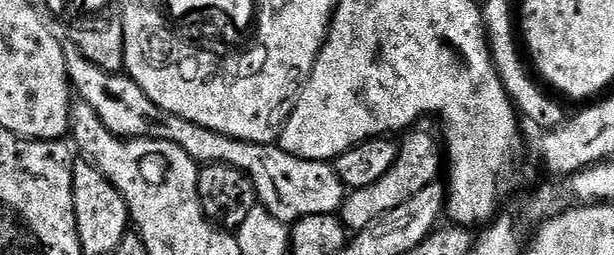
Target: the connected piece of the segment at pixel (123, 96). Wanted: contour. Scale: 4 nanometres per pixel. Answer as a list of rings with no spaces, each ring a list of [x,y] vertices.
[[[71,46],[66,49],[67,54],[67,73],[71,78],[73,92],[82,103],[93,106],[93,114],[101,118],[103,125],[112,132],[114,136],[125,140],[164,140],[173,142],[181,146],[193,158],[196,164],[228,164],[237,170],[241,170],[255,187],[256,201],[262,206],[273,218],[279,219],[286,226],[290,226],[301,218],[309,218],[313,214],[325,214],[330,216],[338,213],[343,207],[345,199],[345,189],[341,178],[336,174],[334,167],[325,160],[306,160],[300,156],[294,156],[286,152],[278,143],[258,144],[253,141],[238,140],[235,137],[226,136],[218,133],[217,130],[206,129],[205,126],[197,125],[196,122],[189,122],[172,112],[161,110],[137,82],[133,82],[130,76],[117,72],[106,72],[101,70],[101,66],[95,66],[77,50]]]

